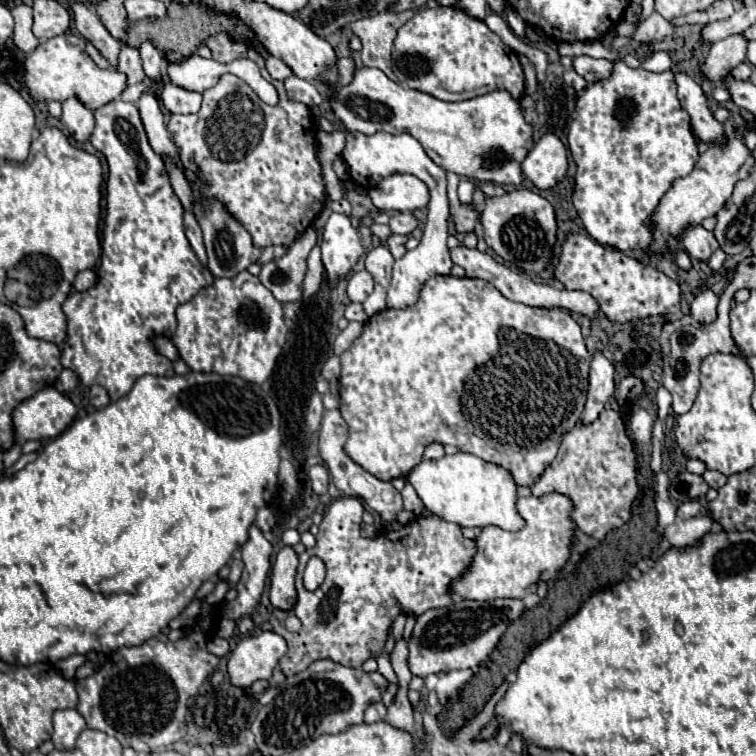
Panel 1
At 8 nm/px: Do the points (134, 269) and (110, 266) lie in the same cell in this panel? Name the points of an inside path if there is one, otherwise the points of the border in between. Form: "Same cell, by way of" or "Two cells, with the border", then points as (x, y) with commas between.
Same cell, by way of (116, 268)

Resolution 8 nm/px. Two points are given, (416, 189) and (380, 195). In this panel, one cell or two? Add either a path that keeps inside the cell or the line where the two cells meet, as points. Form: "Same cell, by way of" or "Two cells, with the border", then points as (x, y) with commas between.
Same cell, by way of (397, 197)

